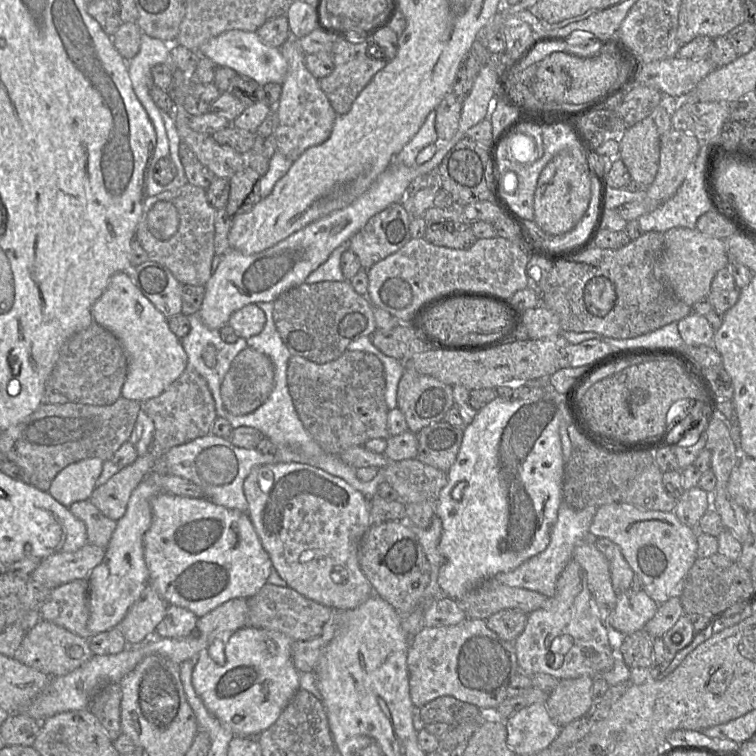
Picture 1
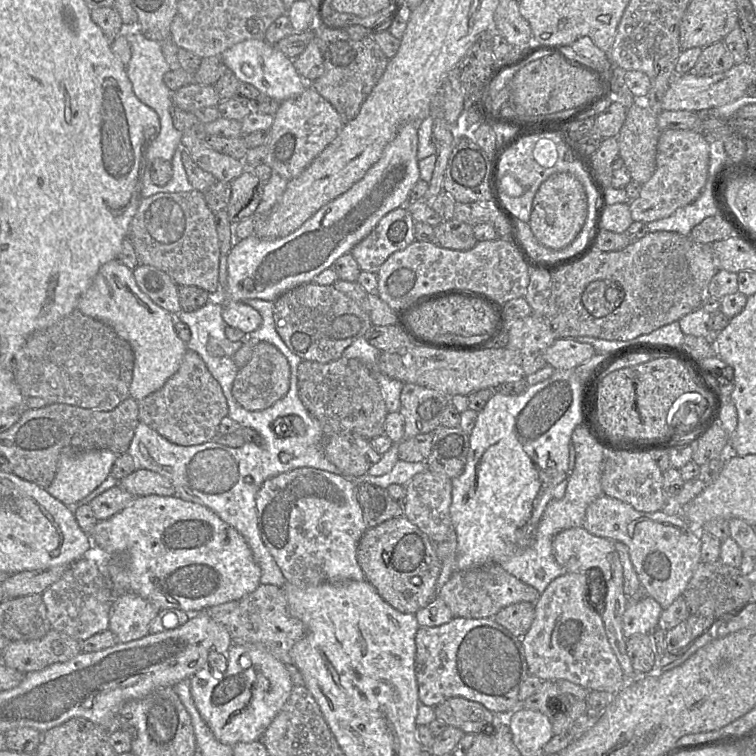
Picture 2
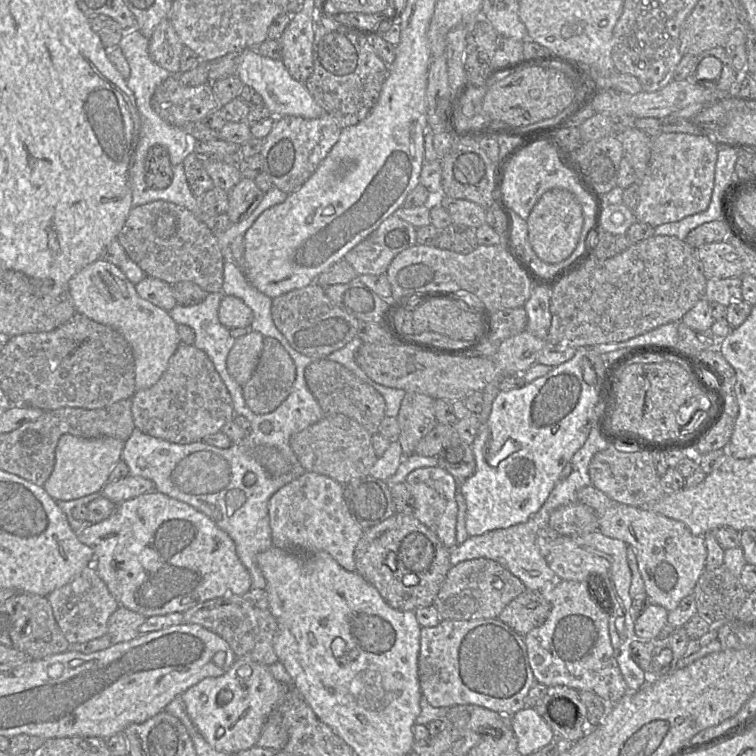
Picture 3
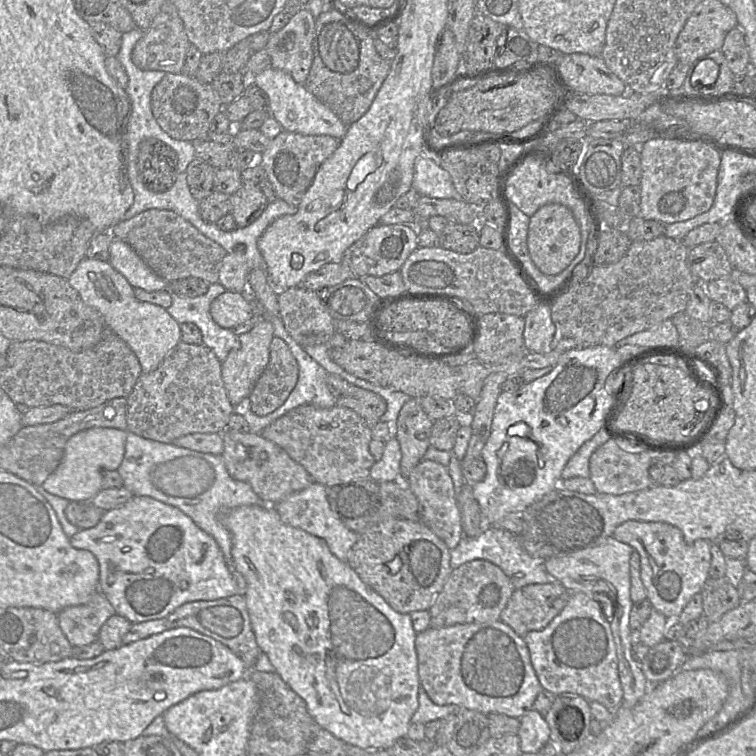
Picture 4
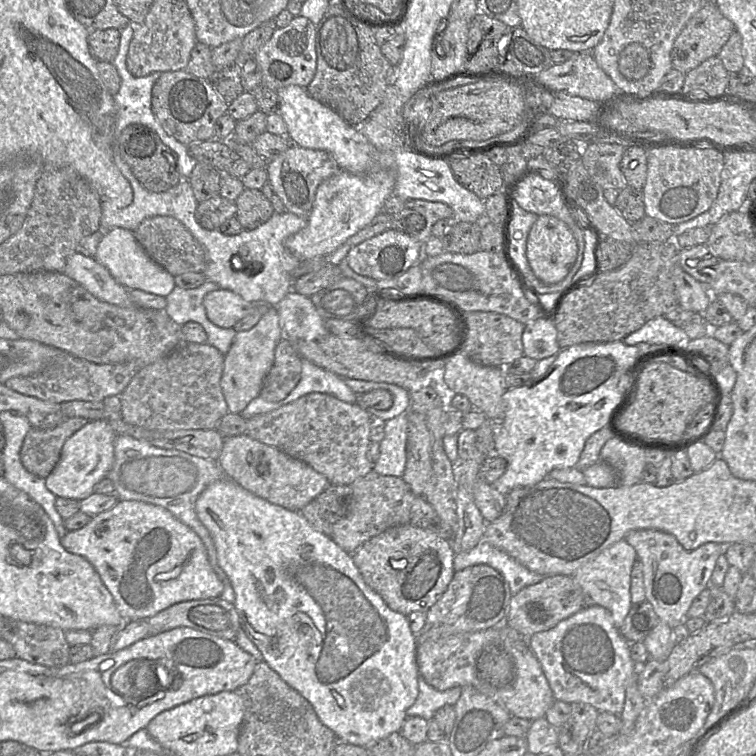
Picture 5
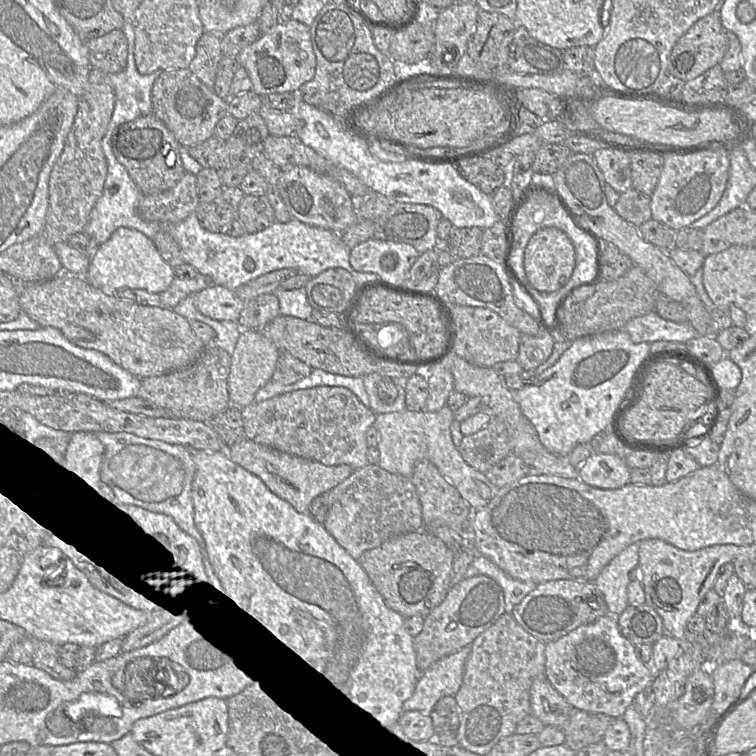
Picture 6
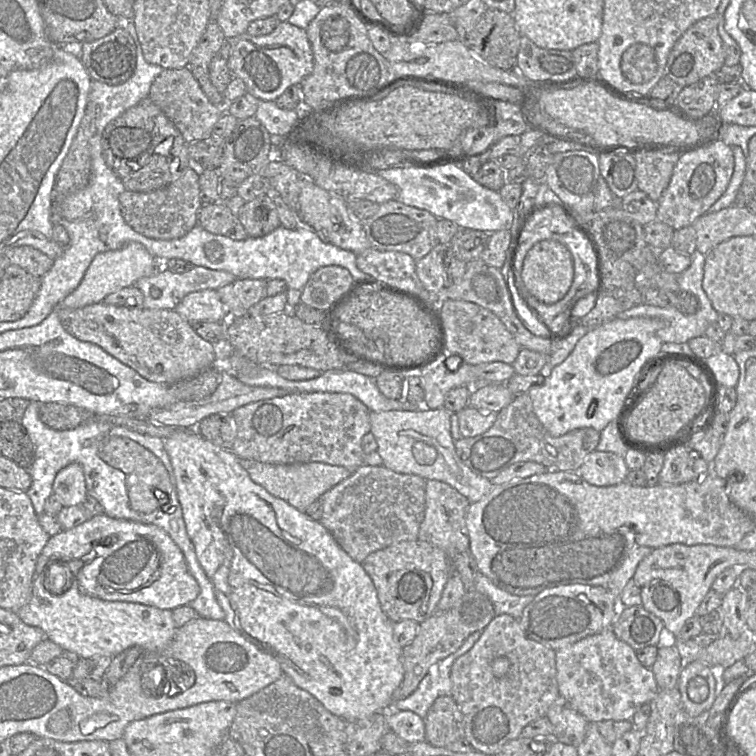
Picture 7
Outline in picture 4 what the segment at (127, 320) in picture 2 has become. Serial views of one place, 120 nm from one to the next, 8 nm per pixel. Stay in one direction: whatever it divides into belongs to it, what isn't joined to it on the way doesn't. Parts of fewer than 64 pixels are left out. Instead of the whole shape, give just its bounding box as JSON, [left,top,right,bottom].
[67,257,181,373]

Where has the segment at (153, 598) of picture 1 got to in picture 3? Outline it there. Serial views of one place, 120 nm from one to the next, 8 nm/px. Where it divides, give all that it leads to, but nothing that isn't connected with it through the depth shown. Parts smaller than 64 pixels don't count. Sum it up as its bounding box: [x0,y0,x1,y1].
[107,606,147,644]

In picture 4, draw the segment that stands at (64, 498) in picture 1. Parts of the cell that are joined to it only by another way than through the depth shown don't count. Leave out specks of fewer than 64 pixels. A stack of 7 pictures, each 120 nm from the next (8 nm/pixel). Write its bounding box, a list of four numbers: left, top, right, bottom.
[42,427,127,502]

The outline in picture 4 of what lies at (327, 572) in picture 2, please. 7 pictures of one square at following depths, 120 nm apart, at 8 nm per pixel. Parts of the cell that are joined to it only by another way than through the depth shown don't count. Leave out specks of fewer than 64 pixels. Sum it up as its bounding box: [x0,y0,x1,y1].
[275,482,359,562]

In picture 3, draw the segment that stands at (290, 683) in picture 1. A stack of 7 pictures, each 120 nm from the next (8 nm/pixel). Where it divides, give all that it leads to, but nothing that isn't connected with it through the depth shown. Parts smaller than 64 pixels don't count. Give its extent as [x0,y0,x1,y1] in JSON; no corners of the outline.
[181,657,282,755]

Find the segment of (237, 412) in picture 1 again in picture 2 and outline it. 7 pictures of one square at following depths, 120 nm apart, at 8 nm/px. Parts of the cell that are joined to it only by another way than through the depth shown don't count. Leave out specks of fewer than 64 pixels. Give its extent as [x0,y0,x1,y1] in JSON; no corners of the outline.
[232,342,290,411]

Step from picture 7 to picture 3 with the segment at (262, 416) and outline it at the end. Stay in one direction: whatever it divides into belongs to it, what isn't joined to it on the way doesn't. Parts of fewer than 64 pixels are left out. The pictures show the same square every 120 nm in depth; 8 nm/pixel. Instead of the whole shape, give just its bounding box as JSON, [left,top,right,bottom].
[290,414,378,484]

